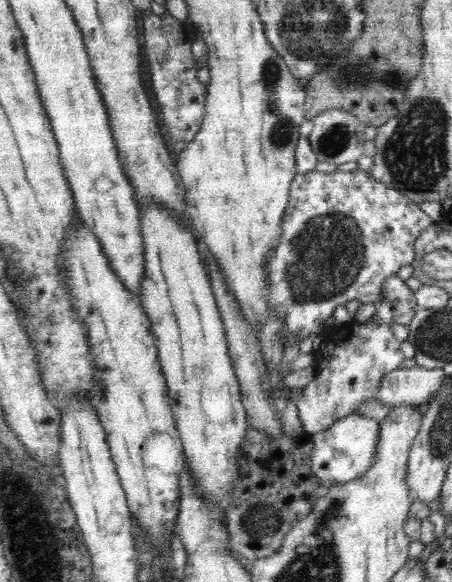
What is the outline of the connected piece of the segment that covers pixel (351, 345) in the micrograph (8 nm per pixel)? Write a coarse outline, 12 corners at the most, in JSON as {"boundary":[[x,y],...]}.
{"boundary":[[399,275],[375,314],[319,338],[295,403],[307,435],[377,398],[420,308]]}

